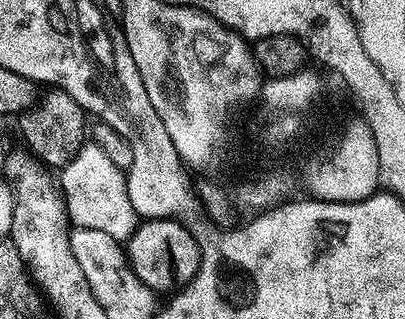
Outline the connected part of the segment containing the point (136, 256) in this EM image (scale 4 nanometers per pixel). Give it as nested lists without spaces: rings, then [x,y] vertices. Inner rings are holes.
[[[169,219],[143,220],[124,248],[138,277],[158,295],[173,294],[189,283],[202,262],[202,253],[194,236],[179,221]]]

